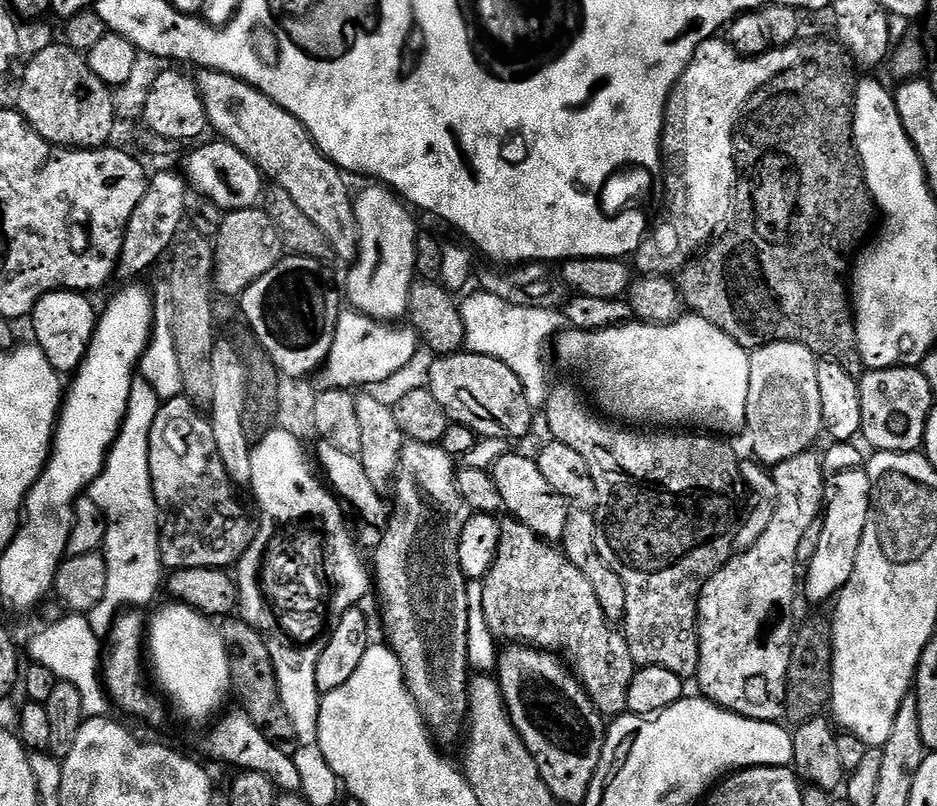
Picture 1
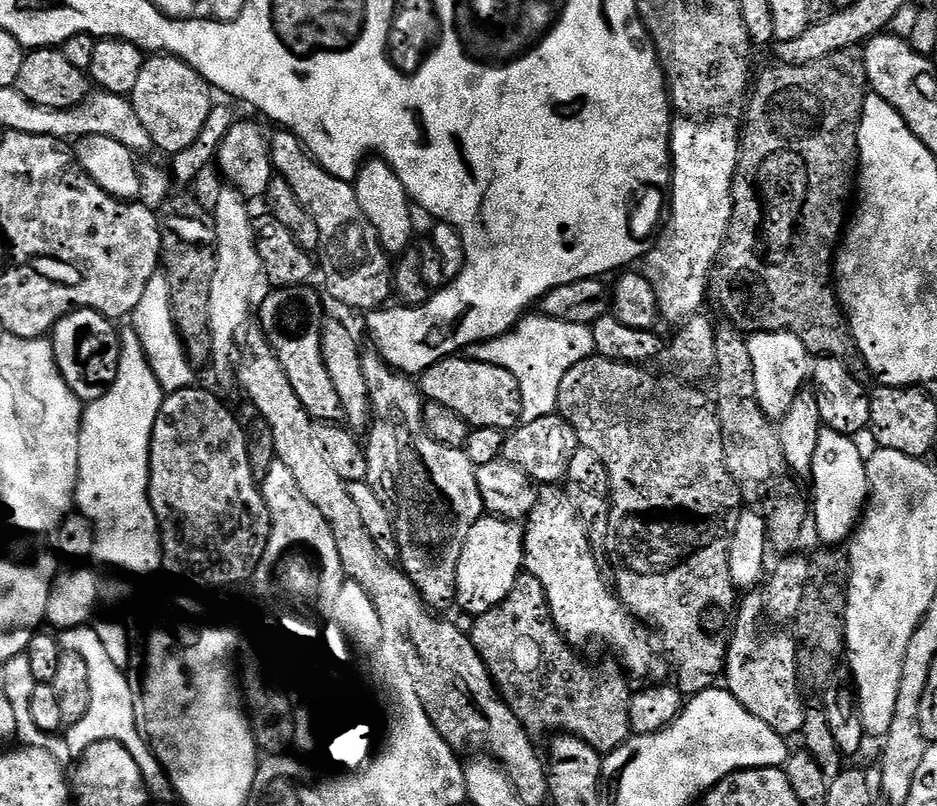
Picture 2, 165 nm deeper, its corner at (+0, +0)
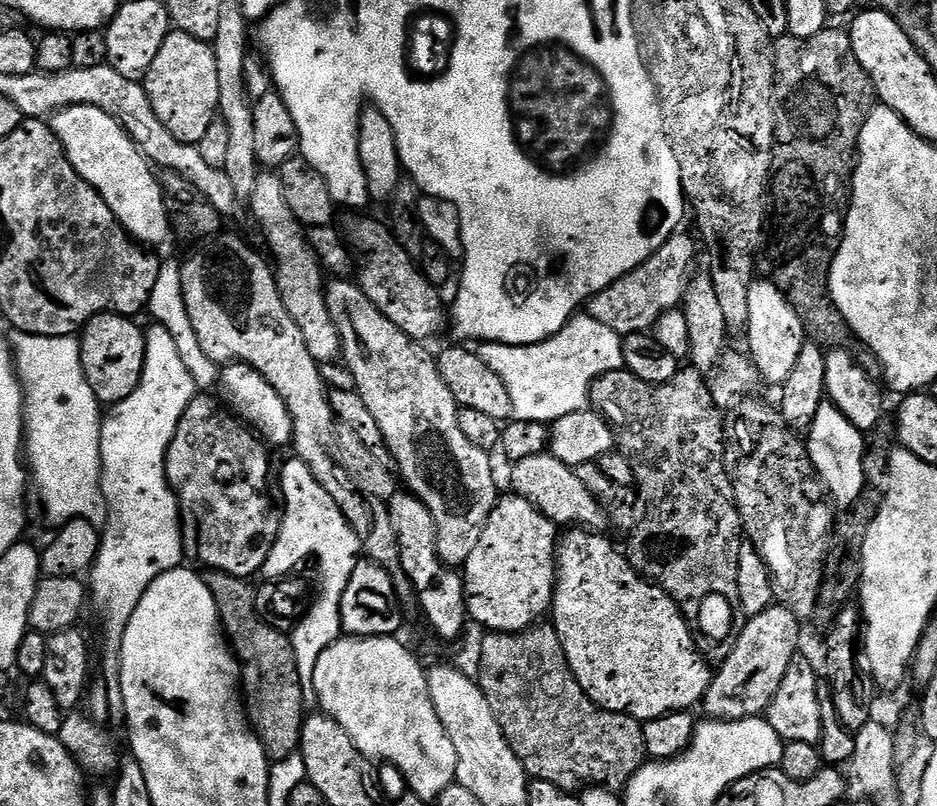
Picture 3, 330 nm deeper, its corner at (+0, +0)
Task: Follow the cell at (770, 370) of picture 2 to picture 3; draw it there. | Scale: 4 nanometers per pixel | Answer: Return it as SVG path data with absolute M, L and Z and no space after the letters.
M757 279L750 290L750 318L746 329L748 335L747 351L757 370L765 381L775 386L783 385L798 360L799 350L806 341L802 321L794 310L794 306L772 284L769 279Z

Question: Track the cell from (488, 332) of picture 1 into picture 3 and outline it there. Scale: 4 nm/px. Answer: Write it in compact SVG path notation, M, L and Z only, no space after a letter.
M577 314L558 334L537 344L481 343L476 356L502 378L506 394L510 394L512 415L517 420L551 425L566 414L583 412L589 407L592 383L602 374L624 368L624 341L610 326L594 322L586 314Z

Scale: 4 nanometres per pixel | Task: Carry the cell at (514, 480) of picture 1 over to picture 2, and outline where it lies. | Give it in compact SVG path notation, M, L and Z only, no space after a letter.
M560 486L545 487L526 519L524 562L527 571L542 582L552 620L573 648L583 650L591 640L596 644L605 644L620 655L619 663L629 673L632 671L636 676L644 676L652 668L653 633L624 607L609 581L608 584L604 581L600 564L596 561L597 553L588 540L584 523L576 515L570 496L562 489Z

